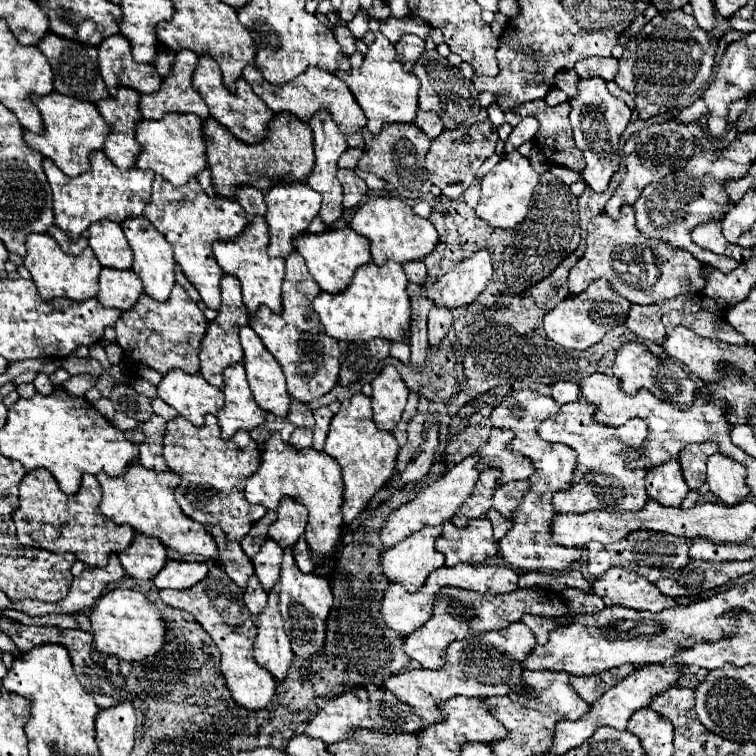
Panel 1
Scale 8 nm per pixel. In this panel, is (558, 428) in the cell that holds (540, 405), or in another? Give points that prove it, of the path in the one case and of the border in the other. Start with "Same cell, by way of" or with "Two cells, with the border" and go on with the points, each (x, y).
Two cells, with the border (573, 481), (577, 460), (576, 451), (566, 446), (566, 444), (544, 440), (537, 431), (539, 425), (544, 420), (556, 416), (560, 411), (561, 405)

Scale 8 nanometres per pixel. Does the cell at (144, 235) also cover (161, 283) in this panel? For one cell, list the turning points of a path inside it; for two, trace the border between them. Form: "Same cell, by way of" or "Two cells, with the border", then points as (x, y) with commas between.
Same cell, by way of (151, 260)

